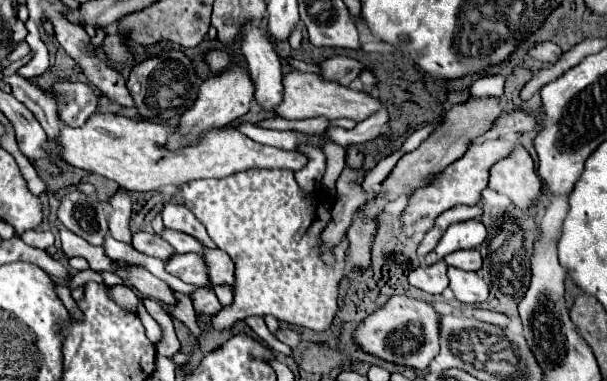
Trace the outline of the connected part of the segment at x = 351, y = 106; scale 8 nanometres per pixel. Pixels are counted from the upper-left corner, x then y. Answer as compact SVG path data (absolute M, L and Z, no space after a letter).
M289 71L283 77L283 85L285 85L285 99L283 103L275 109L279 117L285 119L311 119L311 117L327 117L329 121L333 119L353 119L357 123L361 123L363 119L371 117L373 113L377 113L383 103L365 93L365 91L355 91L351 87L343 87L339 83L333 81L323 81L319 79L315 73L301 73L301 71Z

